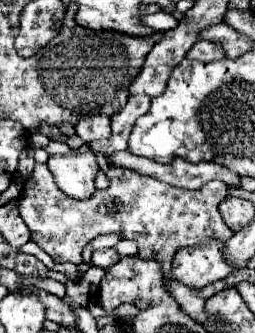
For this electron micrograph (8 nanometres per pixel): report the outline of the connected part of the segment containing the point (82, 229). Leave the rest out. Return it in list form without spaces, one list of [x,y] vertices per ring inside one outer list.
[[[109,163],[106,175],[109,187],[97,189],[92,197],[83,201],[69,199],[57,187],[47,165],[35,165],[33,175],[23,185],[17,201],[19,213],[31,231],[31,241],[35,241],[55,263],[69,261],[79,265],[81,251],[91,239],[97,235],[123,233],[125,239],[139,245],[141,259],[157,259],[167,275],[173,255],[179,249],[175,239],[205,239],[209,237],[207,233],[227,233],[227,239],[233,235],[219,213],[219,203],[227,197],[227,185],[223,181],[209,181],[201,189],[189,191],[113,163]]]

